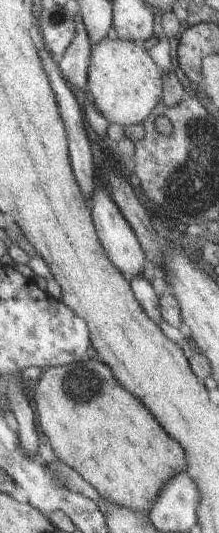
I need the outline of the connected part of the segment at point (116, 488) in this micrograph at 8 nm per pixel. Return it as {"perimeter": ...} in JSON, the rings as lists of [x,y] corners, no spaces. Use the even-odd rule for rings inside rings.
{"perimeter":[[[84,357],[79,362],[47,367],[43,371],[44,375],[32,387],[33,400],[38,423],[54,455],[79,473],[110,503],[147,514],[160,495],[160,489],[164,489],[176,473],[186,471],[188,461],[180,444],[164,431],[142,401],[118,385],[112,369],[104,362]]]}

